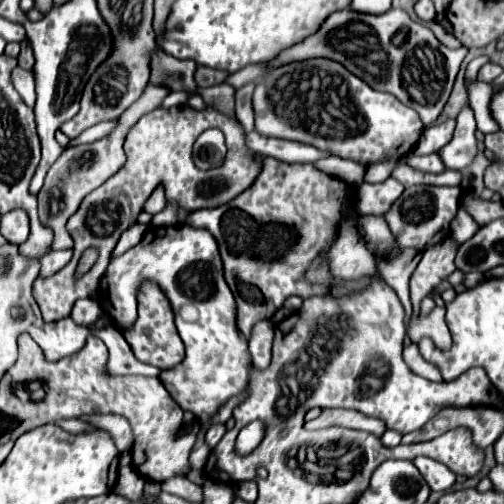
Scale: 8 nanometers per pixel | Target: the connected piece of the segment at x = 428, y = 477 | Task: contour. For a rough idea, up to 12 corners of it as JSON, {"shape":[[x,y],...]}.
{"shape":[[432,458],[414,464],[434,492],[444,492],[456,474]]}

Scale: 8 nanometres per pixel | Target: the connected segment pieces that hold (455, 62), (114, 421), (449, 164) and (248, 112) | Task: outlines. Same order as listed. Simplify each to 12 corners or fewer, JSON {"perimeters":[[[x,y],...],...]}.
{"perimeters":[[[398,8],[334,12],[270,68],[342,62],[434,124],[462,48]],[[90,414],[80,420],[110,430],[120,452],[132,448],[134,434],[126,418]],[[472,108],[458,114],[454,138],[436,154],[446,170],[470,166],[476,148]],[[254,82],[236,90],[236,114],[244,132],[254,130],[250,102]]]}

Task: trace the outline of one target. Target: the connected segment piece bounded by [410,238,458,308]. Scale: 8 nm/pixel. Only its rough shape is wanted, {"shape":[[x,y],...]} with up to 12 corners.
{"shape":[[458,242],[430,246],[410,280],[414,308],[456,270]]}

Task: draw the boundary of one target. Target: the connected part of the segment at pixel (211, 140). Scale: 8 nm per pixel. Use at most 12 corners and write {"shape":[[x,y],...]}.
{"shape":[[204,132],[194,142],[198,170],[222,166],[226,144],[222,132]]}

